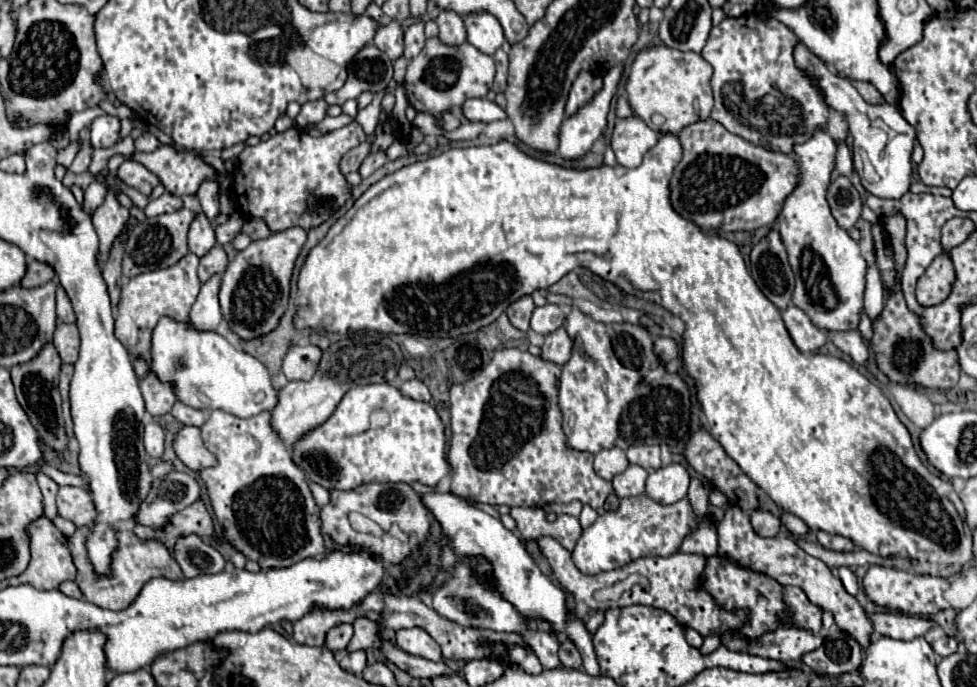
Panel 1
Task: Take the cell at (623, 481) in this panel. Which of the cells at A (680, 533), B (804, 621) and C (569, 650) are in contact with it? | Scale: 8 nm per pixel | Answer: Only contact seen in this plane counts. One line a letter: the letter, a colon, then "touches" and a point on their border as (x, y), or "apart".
A: touches (631, 496)
B: apart
C: apart

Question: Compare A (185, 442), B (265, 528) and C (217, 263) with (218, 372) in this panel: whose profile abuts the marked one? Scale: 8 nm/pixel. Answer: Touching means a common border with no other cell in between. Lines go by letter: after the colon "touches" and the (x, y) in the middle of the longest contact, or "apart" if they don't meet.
A: apart
B: touches (237, 415)
C: apart

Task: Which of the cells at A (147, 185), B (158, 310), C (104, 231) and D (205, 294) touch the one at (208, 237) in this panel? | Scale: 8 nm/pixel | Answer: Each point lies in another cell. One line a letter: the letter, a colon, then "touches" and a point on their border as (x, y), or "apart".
A: apart
B: touches (193, 253)
C: apart
D: apart

